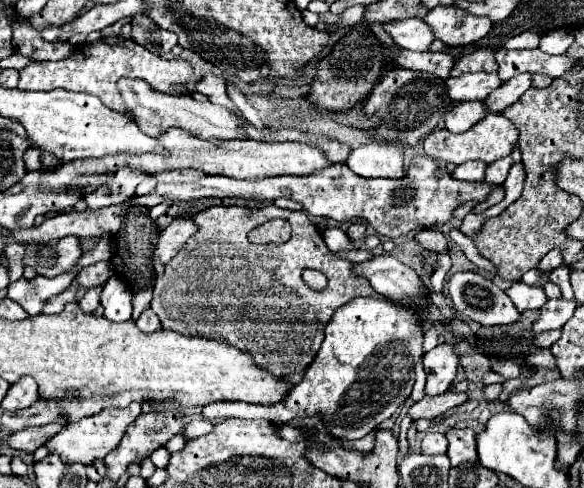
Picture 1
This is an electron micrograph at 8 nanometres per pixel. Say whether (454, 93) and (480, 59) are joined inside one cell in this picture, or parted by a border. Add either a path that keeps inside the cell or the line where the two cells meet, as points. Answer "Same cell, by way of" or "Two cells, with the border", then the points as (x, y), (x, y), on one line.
Two cells, with the border (450, 77), (457, 77), (461, 74), (473, 72), (498, 73)

